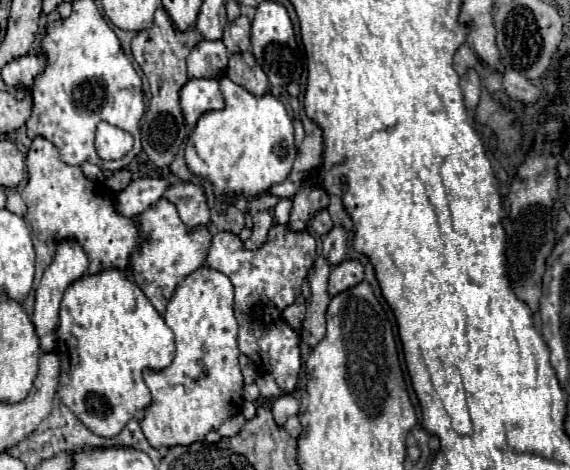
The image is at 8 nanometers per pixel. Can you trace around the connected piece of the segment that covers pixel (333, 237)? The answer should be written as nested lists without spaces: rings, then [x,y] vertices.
[[[334,226],[322,238],[322,254],[328,258],[332,266],[340,264],[346,258],[346,246],[348,246],[348,230],[344,226]]]

